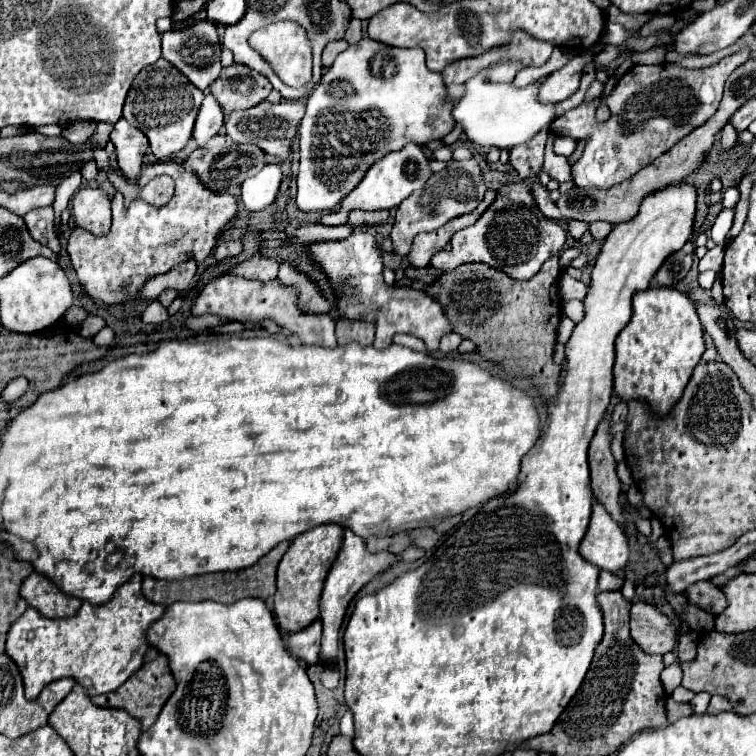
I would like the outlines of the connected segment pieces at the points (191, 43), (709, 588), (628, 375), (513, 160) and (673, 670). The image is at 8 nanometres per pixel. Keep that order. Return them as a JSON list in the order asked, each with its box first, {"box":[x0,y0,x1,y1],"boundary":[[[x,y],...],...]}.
[{"box":[162,20,222,90],"boundary":[[[200,20],[194,26],[188,26],[184,30],[170,30],[162,34],[162,56],[170,60],[194,86],[200,90],[208,88],[208,84],[218,78],[222,66],[220,66],[220,42],[216,34],[216,26],[210,20]]]},{"box":[686,580,726,614],"boundary":[[[708,580],[688,586],[686,598],[688,598],[688,604],[694,604],[702,610],[712,612],[712,614],[720,614],[720,610],[726,608],[726,598],[724,598],[722,590]]]},{"box":[614,286,704,416],"boundary":[[[650,286],[648,290],[640,290],[632,296],[632,318],[616,338],[614,392],[622,396],[624,402],[630,398],[646,400],[656,414],[664,416],[680,400],[694,366],[702,358],[702,352],[704,352],[704,332],[690,298],[684,292],[664,286]]]},{"box":[510,128,548,176],"boundary":[[[548,128],[540,134],[534,136],[534,140],[524,142],[516,148],[512,148],[510,152],[510,164],[514,166],[514,170],[520,176],[530,176],[540,172],[542,162],[544,162],[544,144],[546,144],[546,136],[548,136]]]},{"box":[662,660,682,694],"boundary":[[[676,660],[674,664],[662,670],[662,684],[664,684],[666,694],[670,694],[676,686],[680,686],[680,682],[682,682],[682,668],[680,668],[680,662]]]}]

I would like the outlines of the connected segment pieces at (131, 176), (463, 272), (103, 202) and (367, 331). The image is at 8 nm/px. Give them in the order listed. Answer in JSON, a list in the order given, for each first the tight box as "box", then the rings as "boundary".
[{"box":[110,118,148,182],"boundary":[[[120,118],[110,134],[110,140],[116,146],[118,166],[122,174],[130,182],[136,182],[142,172],[142,158],[148,152],[148,138],[138,128]]]},{"box":[426,244,568,398],"boundary":[[[568,244],[546,260],[534,278],[524,282],[514,280],[488,264],[460,264],[458,268],[444,272],[426,288],[426,292],[440,302],[454,332],[462,338],[470,338],[486,360],[508,362],[500,364],[506,370],[522,368],[512,370],[514,376],[534,376],[542,398],[556,396],[562,372],[562,364],[556,364],[552,354],[556,346],[556,330],[562,318],[558,282],[564,272],[560,266],[560,254],[566,248]]]},{"box":[70,188,110,234],"boundary":[[[80,188],[72,202],[70,212],[76,220],[76,226],[90,230],[92,234],[108,234],[110,230],[110,198],[100,188]]]},{"box":[336,320,374,346],"boundary":[[[338,320],[336,324],[336,338],[338,346],[344,346],[348,342],[360,342],[360,344],[372,344],[374,340],[374,322],[366,320]]]}]

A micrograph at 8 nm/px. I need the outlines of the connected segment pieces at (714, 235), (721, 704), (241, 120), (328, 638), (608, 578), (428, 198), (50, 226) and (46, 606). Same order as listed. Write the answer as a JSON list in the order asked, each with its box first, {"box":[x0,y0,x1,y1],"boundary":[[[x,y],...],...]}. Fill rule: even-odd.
[{"box":[710,208,734,246],"boundary":[[[724,208],[718,214],[718,218],[716,218],[716,222],[714,222],[712,230],[710,230],[710,238],[714,240],[714,244],[718,244],[718,246],[726,244],[726,238],[728,238],[728,232],[732,228],[732,222],[734,222],[734,208]]]},{"box":[708,694,732,714],"boundary":[[[714,694],[712,700],[710,700],[710,706],[708,706],[708,714],[718,714],[718,712],[724,712],[724,710],[732,710],[732,702],[728,702],[728,698]]]},{"box":[224,100,304,160],"boundary":[[[264,100],[258,106],[252,106],[248,110],[230,112],[228,120],[224,122],[224,130],[226,130],[228,138],[232,138],[234,142],[256,144],[264,152],[274,154],[274,156],[284,160],[284,158],[288,158],[290,144],[292,144],[292,138],[296,134],[296,126],[300,124],[302,116],[304,116],[304,106],[302,106],[300,100],[292,100],[292,102],[284,100],[284,102],[278,102],[278,104],[272,104],[272,102]]]},{"box":[320,530,396,662],"boundary":[[[346,530],[344,534],[344,542],[342,548],[328,572],[328,578],[324,582],[324,590],[322,590],[322,598],[320,598],[320,620],[324,626],[324,634],[322,634],[322,660],[324,662],[332,662],[338,654],[338,638],[340,638],[340,626],[346,614],[346,608],[350,604],[350,600],[354,598],[354,594],[368,582],[372,580],[378,572],[386,570],[392,562],[396,562],[396,556],[390,552],[368,552],[364,546],[364,538],[356,536],[352,530]]]},{"box":[598,570,624,592],"boundary":[[[602,570],[600,580],[598,580],[598,590],[602,590],[602,592],[614,592],[614,590],[622,590],[622,586],[624,586],[624,578],[608,574],[608,572]]]},{"box":[390,158,486,256],"boundary":[[[474,158],[470,160],[450,160],[448,168],[434,172],[432,178],[428,178],[428,182],[424,184],[422,190],[412,192],[400,206],[396,212],[396,222],[394,228],[390,232],[390,240],[394,244],[394,254],[398,256],[406,256],[412,240],[418,232],[430,232],[440,228],[442,224],[446,224],[448,220],[472,212],[478,206],[478,200],[484,196],[486,186],[484,180],[480,176],[478,170],[478,162]]]},{"box":[24,208,60,252],"boundary":[[[40,208],[40,210],[32,210],[24,216],[26,226],[30,230],[30,234],[40,240],[42,244],[46,244],[48,248],[52,248],[54,252],[60,252],[60,240],[54,232],[54,210],[52,208]]]},{"box":[20,572,82,618],"boundary":[[[32,572],[20,588],[20,594],[28,602],[28,606],[40,610],[40,614],[48,618],[66,618],[74,616],[82,604],[80,598],[60,592],[60,588],[46,576]]]}]

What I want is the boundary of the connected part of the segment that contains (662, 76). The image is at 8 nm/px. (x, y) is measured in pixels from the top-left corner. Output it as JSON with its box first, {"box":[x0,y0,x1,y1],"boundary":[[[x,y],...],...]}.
{"box":[550,50,748,188],"boundary":[[[740,50],[714,66],[698,70],[688,70],[676,64],[634,66],[618,80],[612,94],[606,98],[610,108],[610,118],[606,122],[598,122],[595,118],[598,107],[605,103],[602,94],[594,102],[583,102],[556,118],[550,125],[551,133],[570,136],[577,142],[588,141],[582,158],[572,166],[576,186],[610,188],[626,178],[632,178],[632,174],[642,170],[660,154],[668,152],[676,142],[716,114],[726,78],[746,60],[748,50]]]}

